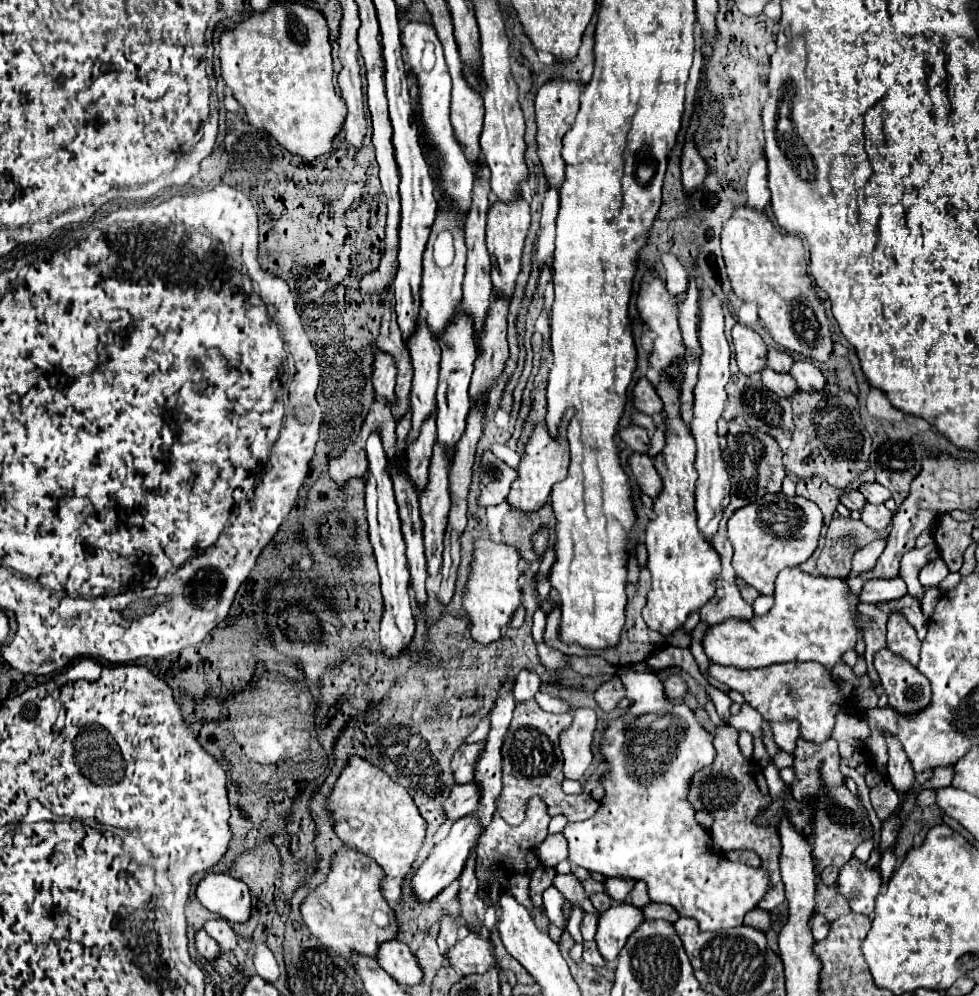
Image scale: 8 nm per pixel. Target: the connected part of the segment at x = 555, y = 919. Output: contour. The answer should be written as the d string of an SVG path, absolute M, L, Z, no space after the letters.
M550 886L544 890L542 894L544 900L544 908L546 908L546 916L550 918L550 922L560 930L566 932L566 920L564 920L564 902L566 898L560 894L560 890L556 886Z

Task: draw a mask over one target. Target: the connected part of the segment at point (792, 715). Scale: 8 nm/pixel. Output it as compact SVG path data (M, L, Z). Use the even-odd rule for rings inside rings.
M790 662L790 664L774 664L756 670L738 670L732 666L718 666L710 664L708 670L718 682L724 682L728 688L738 690L744 700L760 712L764 722L798 722L800 724L800 738L820 744L828 740L834 724L836 714L844 708L854 708L852 698L846 698L838 692L834 678L822 664L818 662Z

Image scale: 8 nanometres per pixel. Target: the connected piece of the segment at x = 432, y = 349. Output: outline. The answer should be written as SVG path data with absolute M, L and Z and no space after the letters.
M424 318L418 320L418 330L414 338L410 338L408 350L414 366L414 380L412 380L412 392L410 392L412 428L410 428L410 436L406 436L406 444L410 446L418 438L424 420L436 412L434 392L438 388L440 348L432 338Z

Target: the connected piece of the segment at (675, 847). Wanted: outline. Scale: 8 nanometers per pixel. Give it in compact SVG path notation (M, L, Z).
M626 668L618 670L624 682L626 696L632 702L630 710L618 716L604 732L602 754L610 766L610 776L604 780L606 796L598 812L584 822L570 822L564 836L570 846L570 862L604 878L634 878L648 884L652 902L674 906L680 916L696 918L702 930L714 932L742 924L742 918L752 910L768 890L768 876L762 868L750 868L742 862L730 862L708 850L710 834L694 820L694 808L686 802L690 778L696 770L712 764L716 752L712 736L702 730L694 712L686 704L672 704L662 694L662 682L654 674L636 674Z

